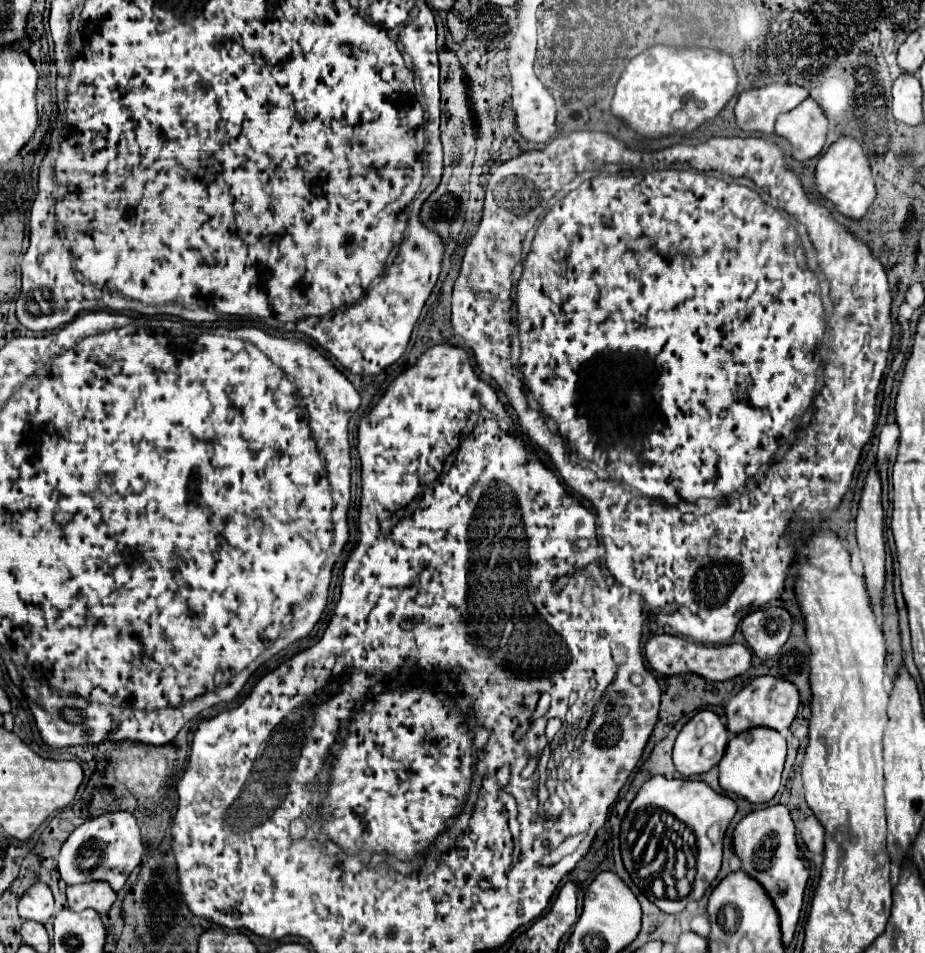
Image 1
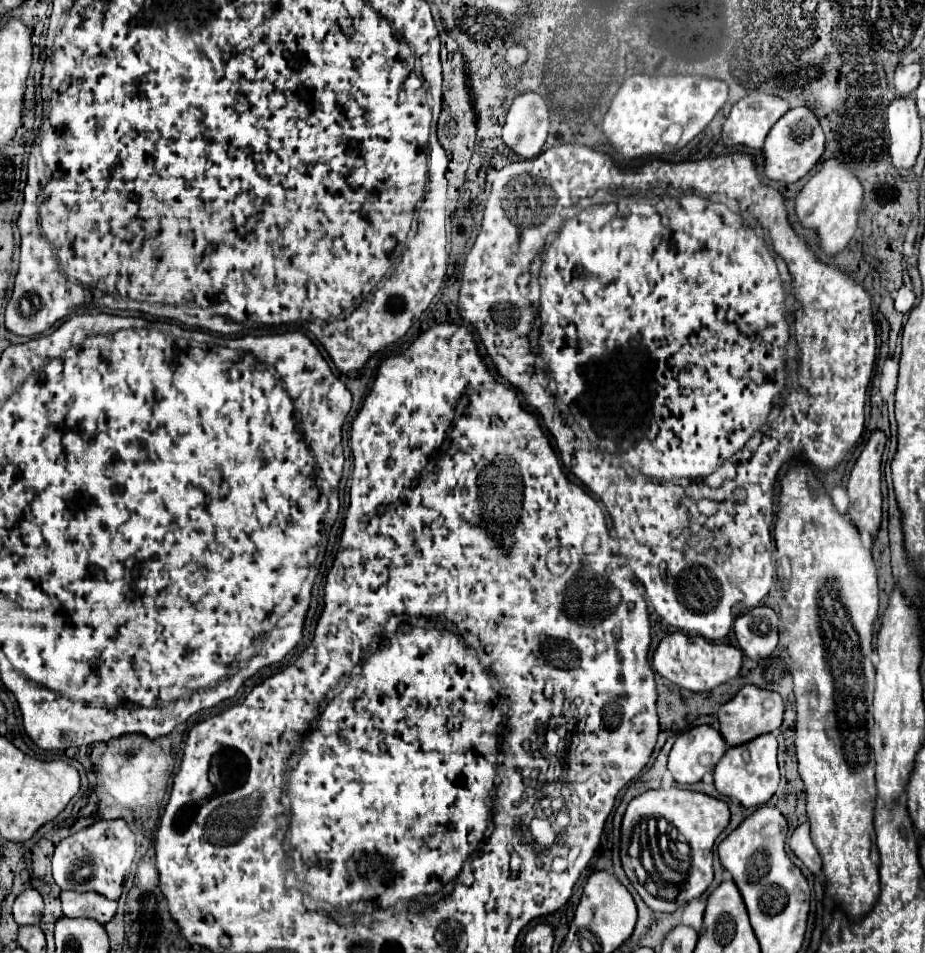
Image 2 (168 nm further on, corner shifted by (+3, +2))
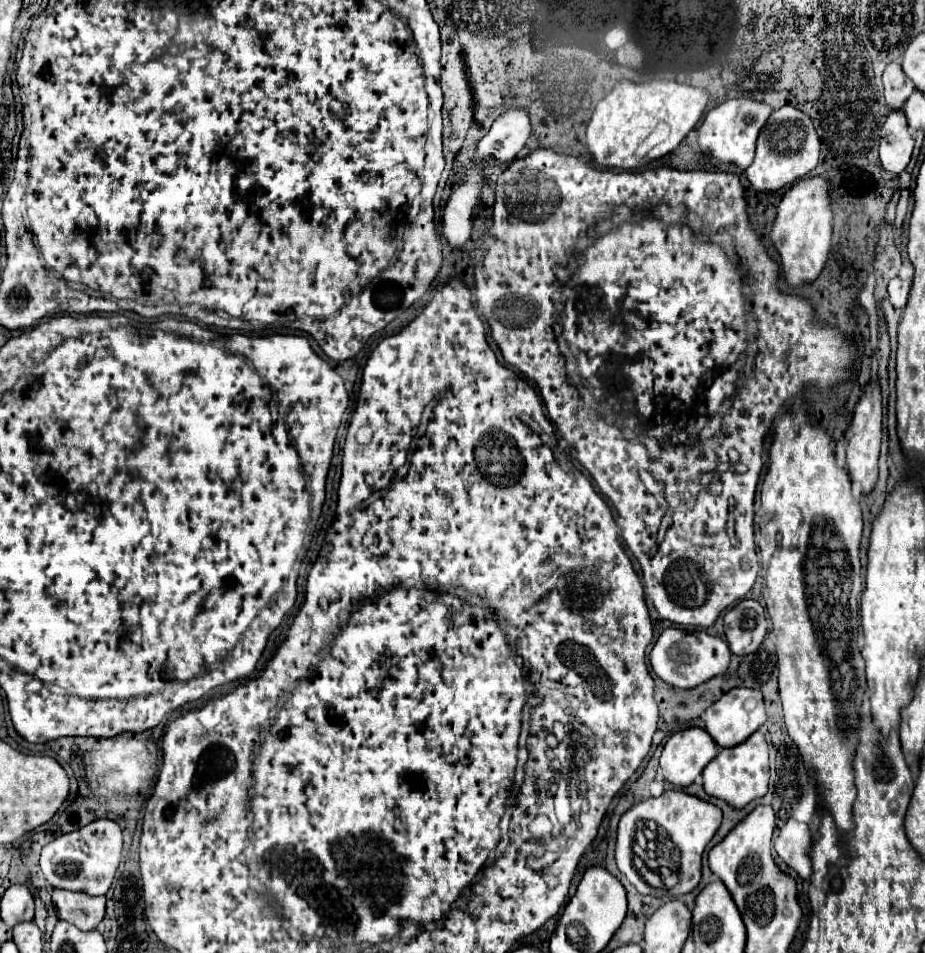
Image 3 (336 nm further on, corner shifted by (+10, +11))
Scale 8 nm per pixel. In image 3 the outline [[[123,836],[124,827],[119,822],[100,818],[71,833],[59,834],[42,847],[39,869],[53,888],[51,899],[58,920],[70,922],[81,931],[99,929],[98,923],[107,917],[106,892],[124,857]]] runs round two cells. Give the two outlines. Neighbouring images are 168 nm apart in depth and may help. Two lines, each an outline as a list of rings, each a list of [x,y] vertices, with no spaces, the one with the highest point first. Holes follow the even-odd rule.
[[[96,819],[71,833],[59,834],[44,845],[38,860],[39,869],[52,888],[82,892],[91,897],[105,896],[124,857],[123,836],[124,827],[119,822]]]
[[[53,888],[51,899],[56,915],[58,915],[58,920],[70,922],[71,925],[78,927],[81,931],[99,929],[100,925],[98,923],[104,919],[104,916],[107,917],[106,896],[91,897],[82,892]]]

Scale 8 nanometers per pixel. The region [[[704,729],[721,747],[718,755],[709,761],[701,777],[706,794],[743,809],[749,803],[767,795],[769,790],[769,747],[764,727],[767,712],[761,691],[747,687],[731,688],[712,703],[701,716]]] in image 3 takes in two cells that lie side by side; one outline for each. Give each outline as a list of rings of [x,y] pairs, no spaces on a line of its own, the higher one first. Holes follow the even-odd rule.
[[[747,687],[731,688],[726,694],[712,703],[701,716],[704,729],[721,748],[739,745],[756,731],[764,729],[767,723],[767,712],[761,691]]]
[[[764,729],[756,731],[748,739],[734,747],[721,748],[718,755],[709,761],[701,777],[706,794],[731,805],[733,809],[743,809],[749,803],[767,795],[769,790],[769,747]]]

